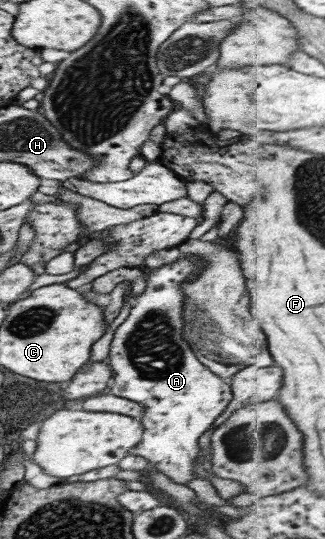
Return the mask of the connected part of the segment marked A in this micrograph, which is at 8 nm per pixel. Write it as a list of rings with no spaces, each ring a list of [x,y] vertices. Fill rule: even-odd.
[[[180,256],[177,261],[160,268],[148,268],[144,271],[145,287],[140,295],[131,297],[129,291],[126,300],[132,303],[128,316],[118,325],[109,344],[106,357],[107,365],[112,371],[113,383],[109,394],[140,403],[144,410],[136,417],[144,427],[145,435],[140,442],[132,446],[130,455],[144,457],[152,469],[162,473],[176,485],[186,485],[188,481],[198,479],[194,474],[194,461],[198,457],[198,437],[226,408],[231,398],[231,389],[225,381],[211,373],[206,366],[196,360],[192,351],[182,340],[182,284],[192,279],[198,272],[200,263],[196,257]]]

